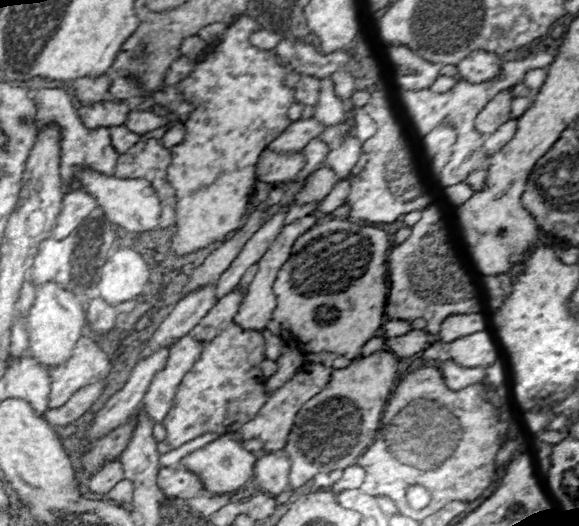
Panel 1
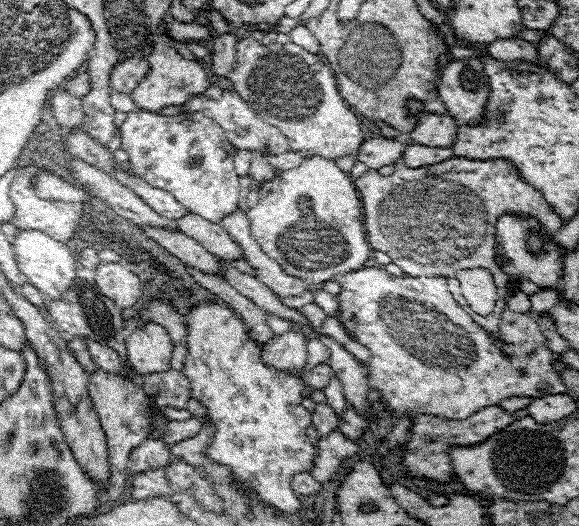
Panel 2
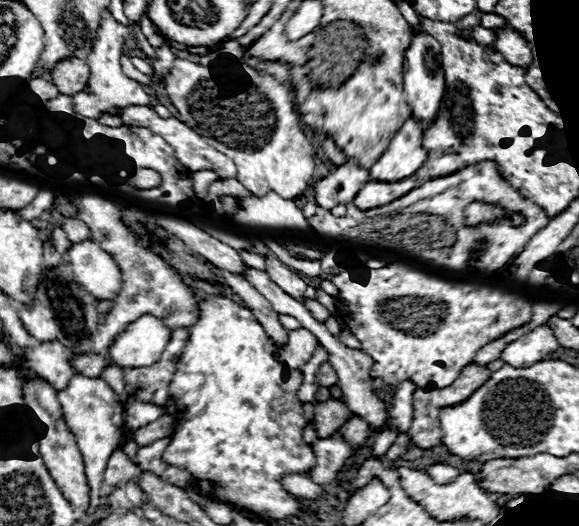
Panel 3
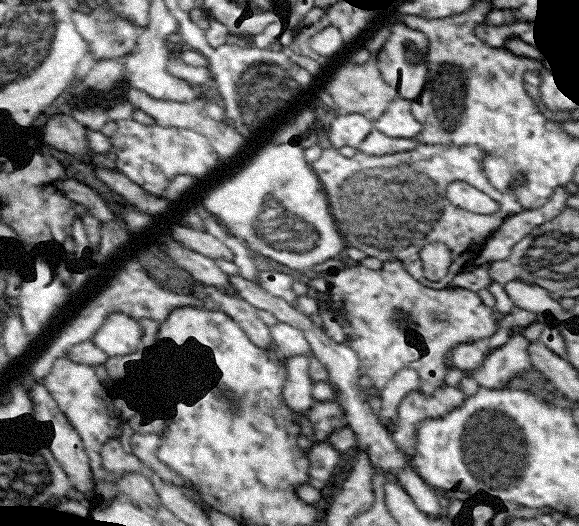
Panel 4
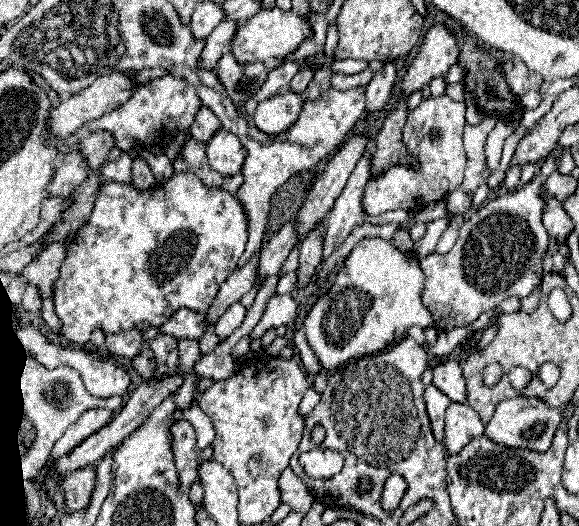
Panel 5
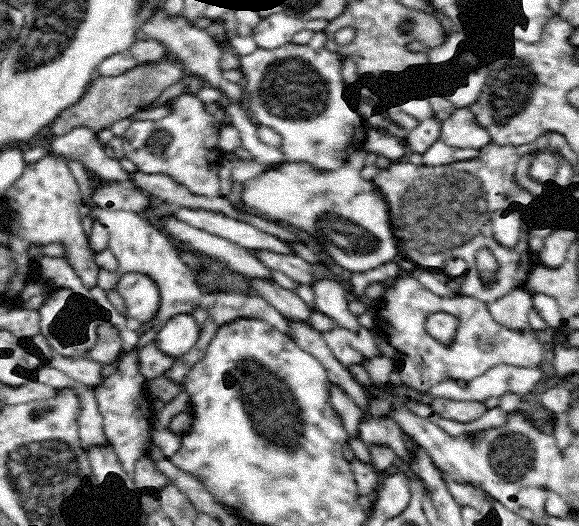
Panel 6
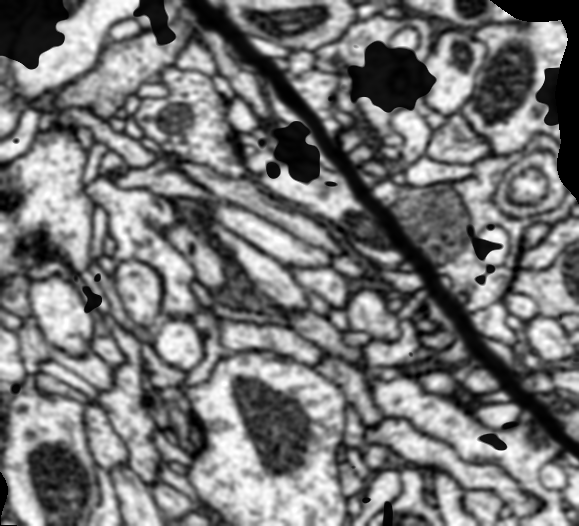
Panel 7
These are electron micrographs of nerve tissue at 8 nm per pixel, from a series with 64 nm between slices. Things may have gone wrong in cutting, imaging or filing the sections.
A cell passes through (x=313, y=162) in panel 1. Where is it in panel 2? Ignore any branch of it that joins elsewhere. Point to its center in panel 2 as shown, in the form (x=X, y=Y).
(x=316, y=352)

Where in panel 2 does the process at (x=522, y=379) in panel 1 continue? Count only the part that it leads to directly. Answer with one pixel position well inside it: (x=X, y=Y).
(x=532, y=117)

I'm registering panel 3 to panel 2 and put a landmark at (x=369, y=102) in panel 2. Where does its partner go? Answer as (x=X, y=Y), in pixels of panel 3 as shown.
(x=326, y=120)

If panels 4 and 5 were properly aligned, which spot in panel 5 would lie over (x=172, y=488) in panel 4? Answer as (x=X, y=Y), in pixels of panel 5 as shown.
(x=85, y=198)

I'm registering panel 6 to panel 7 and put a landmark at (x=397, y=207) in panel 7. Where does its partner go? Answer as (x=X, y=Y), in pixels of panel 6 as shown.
(x=421, y=187)

